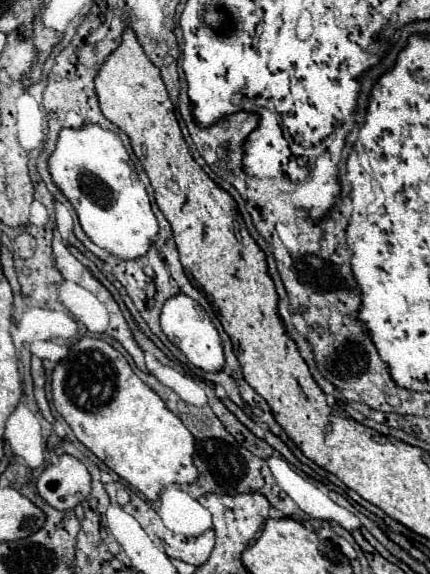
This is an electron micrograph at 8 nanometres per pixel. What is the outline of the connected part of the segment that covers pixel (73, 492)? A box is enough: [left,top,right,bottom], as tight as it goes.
[37,455,91,511]

